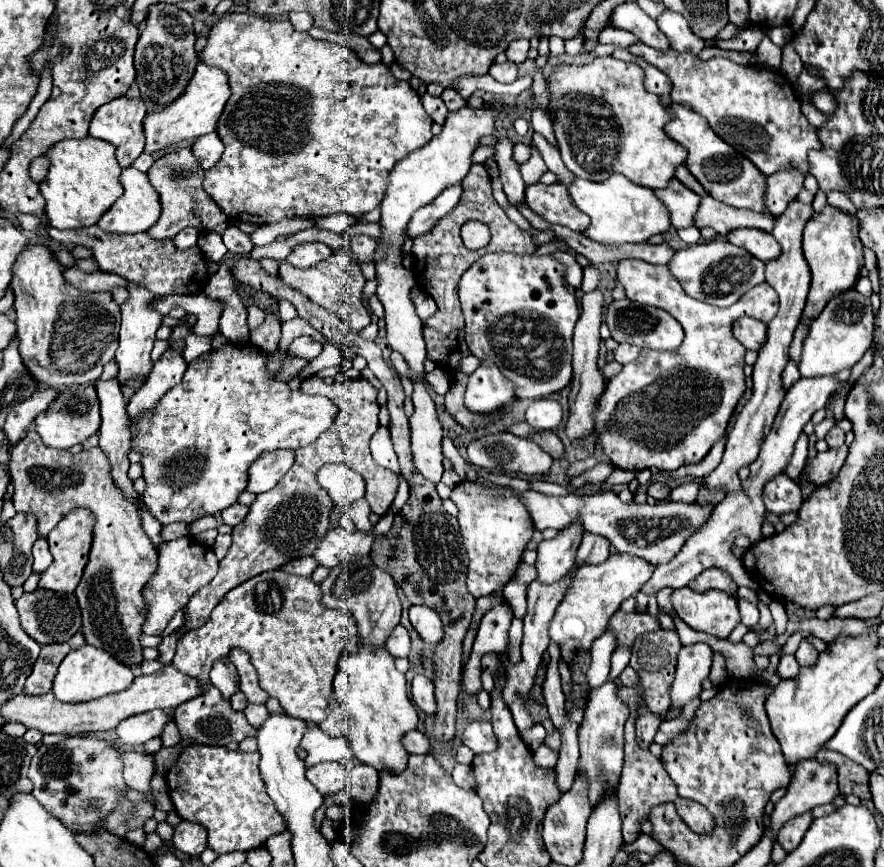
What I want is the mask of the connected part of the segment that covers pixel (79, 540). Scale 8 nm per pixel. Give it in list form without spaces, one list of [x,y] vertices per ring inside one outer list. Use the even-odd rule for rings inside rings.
[[[83,508],[73,510],[67,516],[63,516],[63,520],[47,536],[49,550],[53,554],[53,562],[41,574],[39,588],[53,590],[53,592],[65,592],[65,594],[75,592],[75,588],[83,576],[83,568],[87,562],[85,558],[87,558],[89,548],[91,548],[91,532],[93,532],[93,516],[89,516],[89,512],[85,512]]]

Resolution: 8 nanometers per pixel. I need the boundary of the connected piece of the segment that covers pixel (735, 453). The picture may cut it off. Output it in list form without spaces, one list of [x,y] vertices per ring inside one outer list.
[[[791,200],[787,210],[781,216],[777,216],[775,228],[771,232],[773,238],[781,244],[781,254],[775,260],[765,262],[765,280],[779,294],[779,312],[767,324],[767,342],[761,346],[759,358],[753,366],[753,394],[751,394],[749,402],[743,406],[743,410],[737,414],[737,420],[735,420],[735,424],[727,436],[725,456],[723,456],[721,464],[711,474],[707,474],[703,478],[705,486],[725,488],[725,494],[731,494],[731,492],[741,488],[741,478],[737,472],[739,472],[739,468],[749,466],[749,464],[753,464],[753,460],[757,460],[761,444],[763,444],[765,436],[769,434],[773,420],[779,412],[779,406],[785,398],[781,374],[789,362],[789,344],[791,344],[793,332],[801,320],[807,292],[809,292],[809,284],[811,284],[811,270],[809,270],[809,264],[807,264],[807,260],[803,256],[803,248],[801,248],[801,234],[803,234],[803,226],[809,220],[809,216],[813,216],[811,204]]]

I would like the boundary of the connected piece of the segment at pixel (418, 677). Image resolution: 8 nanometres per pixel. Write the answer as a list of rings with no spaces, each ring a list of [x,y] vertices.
[[[415,674],[411,682],[411,696],[417,708],[421,708],[425,714],[433,716],[435,712],[435,698],[433,698],[433,682],[425,674]]]

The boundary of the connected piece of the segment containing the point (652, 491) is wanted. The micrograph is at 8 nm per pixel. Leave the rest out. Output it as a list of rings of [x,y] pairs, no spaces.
[[[653,482],[647,486],[647,494],[651,498],[655,498],[657,502],[661,502],[661,500],[665,500],[669,496],[669,486],[665,482]]]

